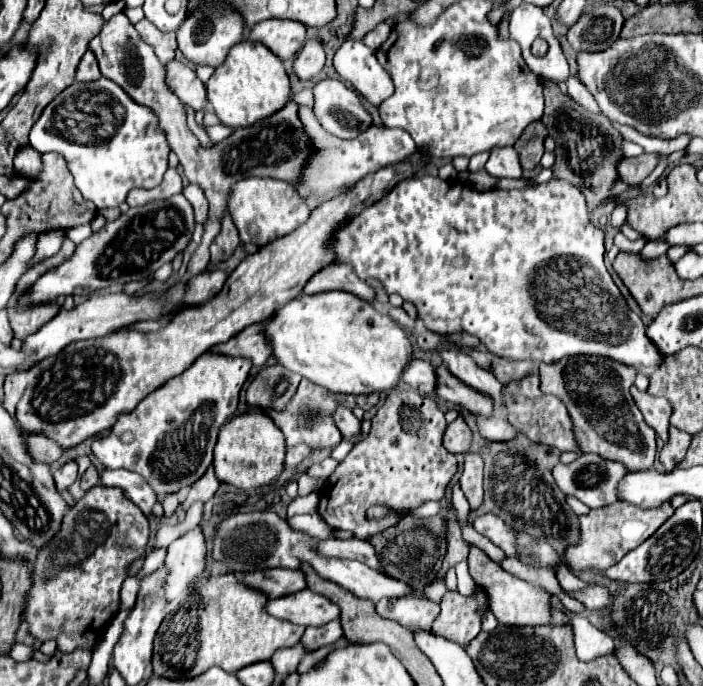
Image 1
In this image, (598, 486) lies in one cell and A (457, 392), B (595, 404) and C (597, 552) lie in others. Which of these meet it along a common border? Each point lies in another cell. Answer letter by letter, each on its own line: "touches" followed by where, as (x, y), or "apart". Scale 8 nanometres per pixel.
A: apart
B: touches (608, 459)
C: touches (606, 505)

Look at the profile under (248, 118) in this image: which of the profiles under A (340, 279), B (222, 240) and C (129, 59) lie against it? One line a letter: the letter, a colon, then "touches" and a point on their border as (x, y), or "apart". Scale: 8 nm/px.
A: apart
B: apart
C: touches (263, 118)

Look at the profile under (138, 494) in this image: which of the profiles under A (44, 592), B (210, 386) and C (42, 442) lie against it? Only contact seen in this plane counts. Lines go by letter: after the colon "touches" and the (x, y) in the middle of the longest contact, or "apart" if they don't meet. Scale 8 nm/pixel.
A: touches (124, 496)
B: touches (139, 475)
C: apart

